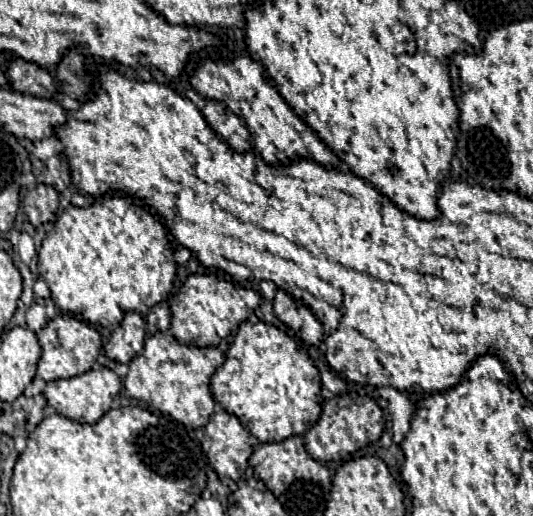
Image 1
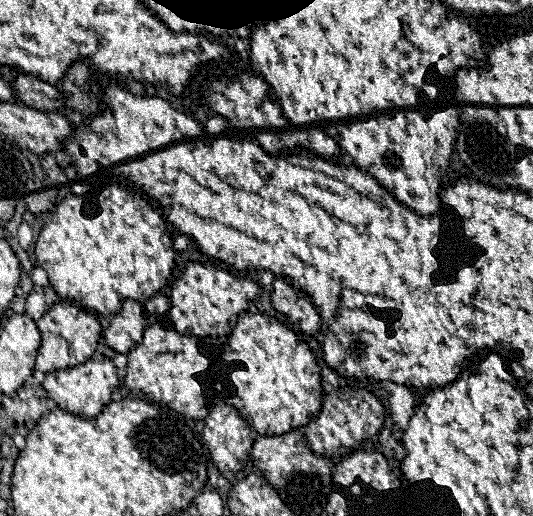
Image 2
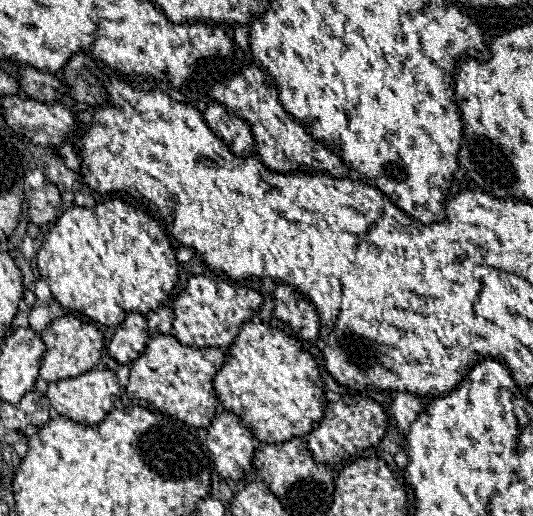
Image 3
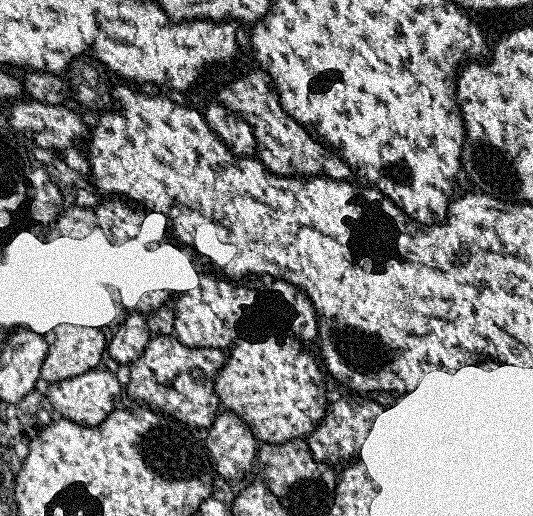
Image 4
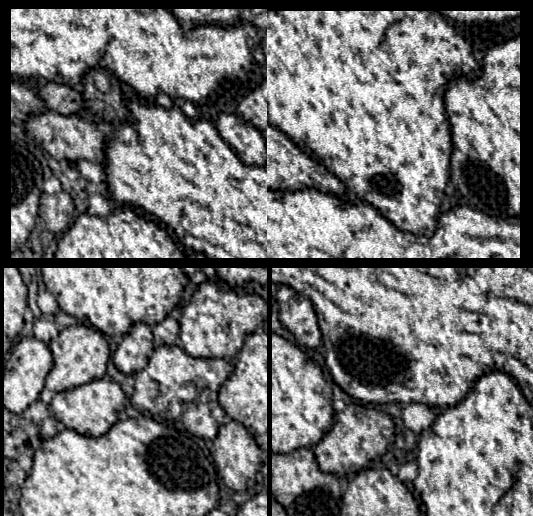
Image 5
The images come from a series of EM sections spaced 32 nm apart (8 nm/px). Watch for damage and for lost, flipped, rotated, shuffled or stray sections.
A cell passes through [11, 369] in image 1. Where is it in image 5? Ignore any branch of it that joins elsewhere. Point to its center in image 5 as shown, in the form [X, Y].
[27, 369]

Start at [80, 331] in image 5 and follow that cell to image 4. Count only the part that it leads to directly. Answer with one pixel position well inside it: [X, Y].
[75, 345]

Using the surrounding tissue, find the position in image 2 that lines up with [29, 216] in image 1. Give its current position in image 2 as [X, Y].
[27, 205]

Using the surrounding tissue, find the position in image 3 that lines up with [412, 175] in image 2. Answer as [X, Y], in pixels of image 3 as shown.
[413, 183]

